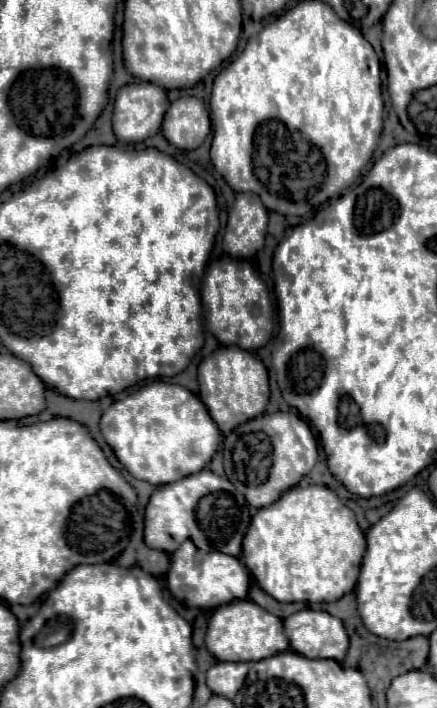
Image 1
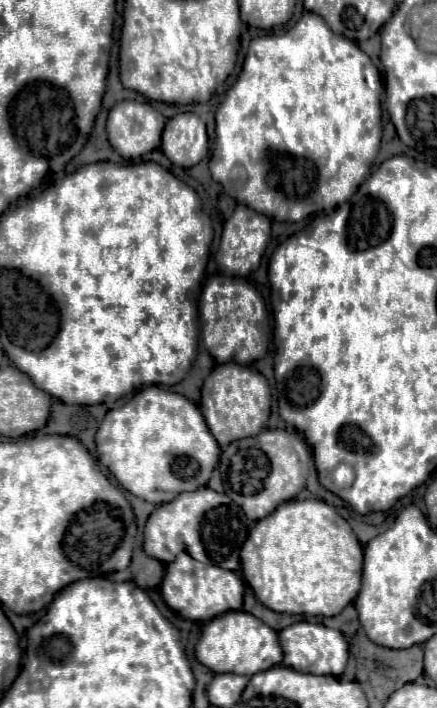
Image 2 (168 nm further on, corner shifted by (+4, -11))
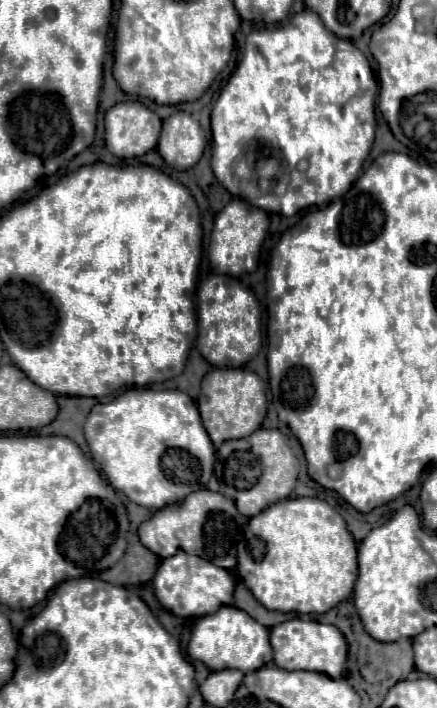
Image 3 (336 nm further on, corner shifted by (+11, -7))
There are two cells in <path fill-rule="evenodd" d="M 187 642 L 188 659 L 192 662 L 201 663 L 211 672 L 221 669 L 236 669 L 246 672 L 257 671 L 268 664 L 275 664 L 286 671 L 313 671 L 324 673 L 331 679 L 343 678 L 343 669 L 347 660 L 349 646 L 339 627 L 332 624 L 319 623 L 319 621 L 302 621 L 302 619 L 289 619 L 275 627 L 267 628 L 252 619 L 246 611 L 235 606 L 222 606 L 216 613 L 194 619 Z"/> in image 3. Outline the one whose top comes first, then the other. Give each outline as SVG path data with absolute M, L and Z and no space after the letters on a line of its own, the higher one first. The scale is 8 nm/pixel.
M222 606L216 613L194 619L187 642L188 659L201 663L211 672L221 669L257 671L273 664L273 650L269 639L269 628L252 619L246 611L235 606Z
M289 619L269 628L269 639L273 650L273 664L286 671L313 671L324 673L331 679L343 678L349 646L339 627L319 621Z

